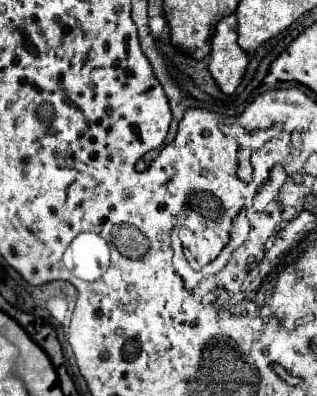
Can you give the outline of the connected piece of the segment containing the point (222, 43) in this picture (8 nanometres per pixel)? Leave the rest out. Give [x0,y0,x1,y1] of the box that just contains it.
[208,17,248,95]

